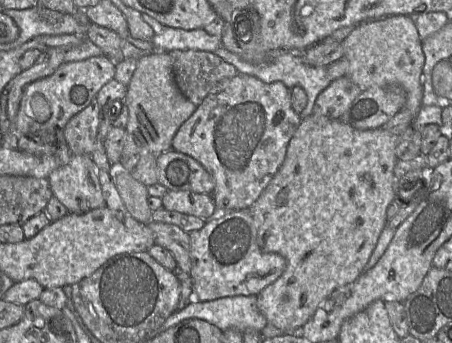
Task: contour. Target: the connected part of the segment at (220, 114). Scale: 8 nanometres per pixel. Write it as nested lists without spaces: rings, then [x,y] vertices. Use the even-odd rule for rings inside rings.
[[[239,73],[223,80],[197,106],[176,132],[172,149],[194,158],[212,176],[215,187],[211,195],[216,208],[225,211],[249,210],[281,167],[289,141],[301,120],[292,107],[291,89],[283,82],[265,83],[255,76]]]

